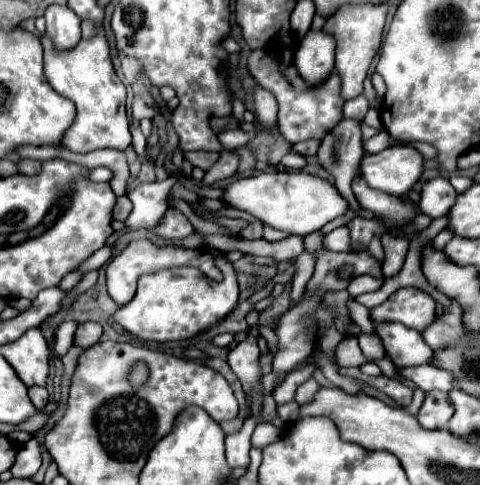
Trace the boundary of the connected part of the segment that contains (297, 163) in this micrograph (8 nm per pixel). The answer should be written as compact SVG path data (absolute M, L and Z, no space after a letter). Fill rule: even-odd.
M293 151L286 154L282 160L281 164L288 169L299 170L305 167L307 160L304 156L301 156Z

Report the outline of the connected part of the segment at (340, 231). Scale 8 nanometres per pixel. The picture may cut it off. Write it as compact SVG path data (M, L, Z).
M339 226L333 232L329 232L325 236L325 248L337 250L337 252L353 252L351 238L349 238L349 230L345 226Z

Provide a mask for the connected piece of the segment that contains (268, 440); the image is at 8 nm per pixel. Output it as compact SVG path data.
M269 422L259 424L259 426L255 428L255 432L253 432L253 438L251 438L253 446L257 446L257 448L265 448L267 444L273 444L275 440L281 440L279 428L275 428L275 426L269 424Z

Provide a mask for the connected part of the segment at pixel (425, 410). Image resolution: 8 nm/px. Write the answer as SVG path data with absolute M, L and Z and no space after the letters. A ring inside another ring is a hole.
M433 390L433 392L427 392L417 418L423 428L429 428L429 430L431 428L445 428L453 416L453 412L455 412L455 408L453 408L447 392Z

